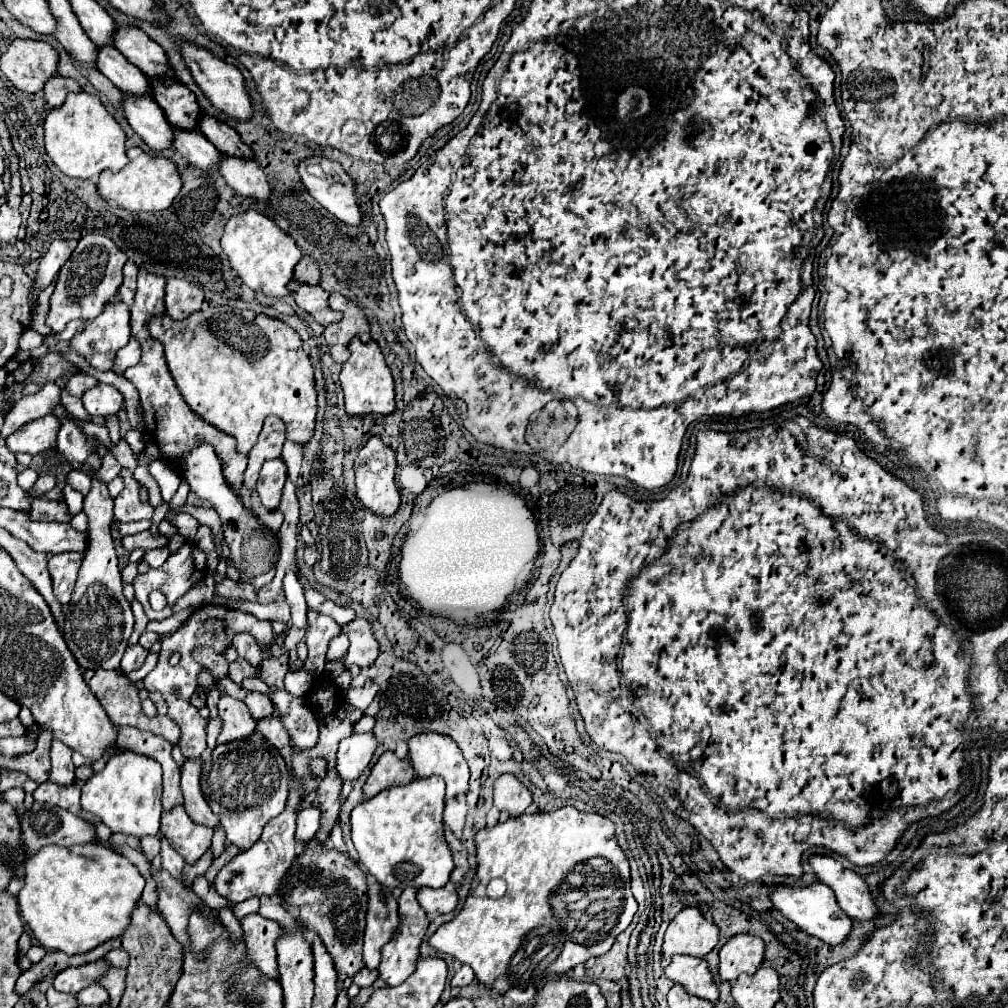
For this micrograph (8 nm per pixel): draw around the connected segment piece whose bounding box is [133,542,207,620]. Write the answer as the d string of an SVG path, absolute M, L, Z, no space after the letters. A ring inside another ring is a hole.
M185 542L185 544L179 546L177 552L171 552L171 556L167 558L167 562L165 562L161 568L151 570L151 572L147 572L147 574L141 574L141 576L137 576L137 578L133 580L135 598L137 598L137 600L141 602L141 606L145 608L145 614L149 616L149 620L165 620L165 618L169 618L169 616L173 614L175 602L177 602L183 594L187 594L195 584L199 584L199 582L205 578L205 574L207 574L207 554L205 554L203 550L199 550L197 544ZM153 590L161 590L161 592L165 594L165 598L167 598L167 606L165 606L163 610L159 610L159 612L151 610L151 606L149 606L149 594L151 594Z

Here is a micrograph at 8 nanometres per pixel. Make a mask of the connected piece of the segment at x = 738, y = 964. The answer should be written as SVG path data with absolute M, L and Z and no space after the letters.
M735 934L719 950L719 976L733 982L739 974L755 974L761 962L763 940L749 934Z

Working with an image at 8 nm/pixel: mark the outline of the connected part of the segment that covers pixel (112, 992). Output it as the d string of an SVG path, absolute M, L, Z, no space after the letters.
M109 966L107 974L103 978L99 978L97 984L109 992L109 996L113 998L113 1004L117 1006L121 1000L121 994L123 994L123 982L125 982L125 970Z

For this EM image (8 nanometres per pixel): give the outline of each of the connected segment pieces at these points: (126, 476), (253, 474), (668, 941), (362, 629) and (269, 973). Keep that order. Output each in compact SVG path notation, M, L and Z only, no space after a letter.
M121 470L123 480L127 480L125 490L115 498L115 520L117 522L133 522L133 520L151 520L155 514L155 508L147 502L139 500L139 488L131 472Z
M269 416L263 424L257 444L249 452L249 466L245 470L243 490L247 490L247 492L255 490L255 482L259 478L259 470L261 470L263 462L271 460L271 458L279 458L283 442L285 442L285 424L279 422L279 418Z
M683 908L669 924L663 950L661 950L661 968L667 968L675 954L699 956L709 954L719 940L719 928L709 922L699 908Z
M355 618L349 624L343 626L343 634L349 636L349 650L343 658L339 660L331 660L325 666L325 674L333 680L337 678L343 670L349 670L351 666L359 666L359 668L369 668L375 658L377 658L377 640L371 632L371 624L363 618Z
M249 914L241 920L245 940L245 962L255 966L267 978L279 980L275 942L283 934L283 928L275 920L267 920L261 914Z

